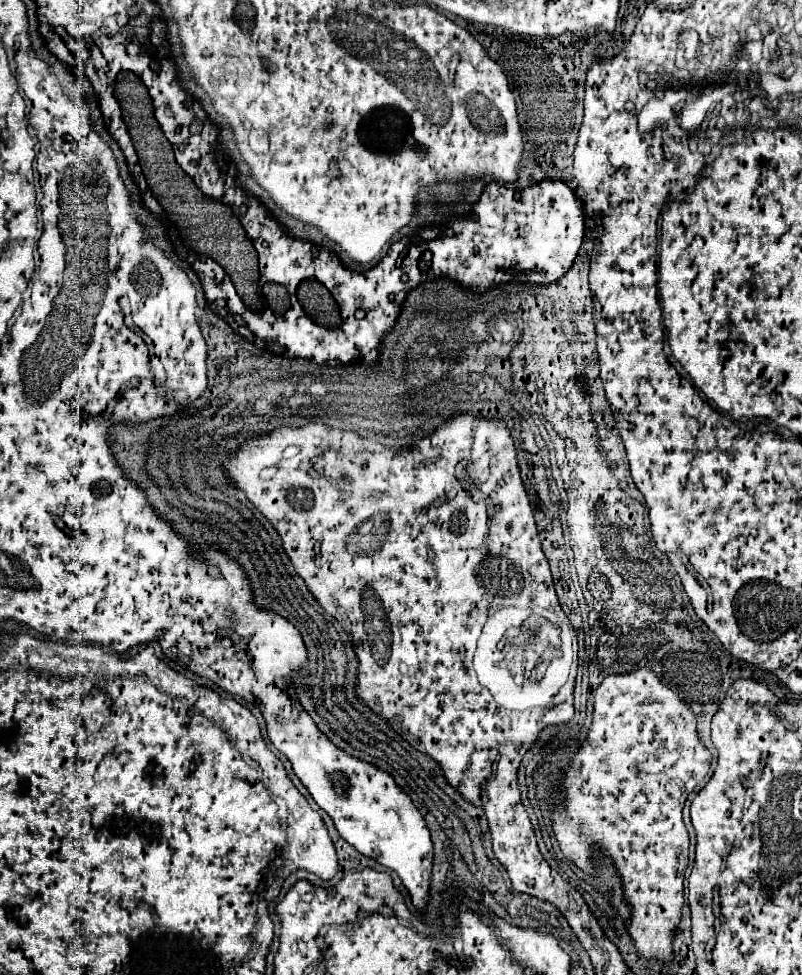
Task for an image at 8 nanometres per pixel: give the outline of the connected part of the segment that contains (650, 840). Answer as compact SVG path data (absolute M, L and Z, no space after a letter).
M639 669L629 675L607 675L595 691L595 711L589 737L573 757L573 765L563 779L565 807L563 811L553 811L553 829L559 847L577 867L591 873L593 847L601 847L603 853L613 857L623 877L625 899L633 907L629 933L647 959L673 959L671 939L681 919L683 875L689 865L689 835L681 811L689 793L705 779L711 767L711 753L699 741L695 725L697 717L689 705L681 701L677 691L665 685L653 671Z

